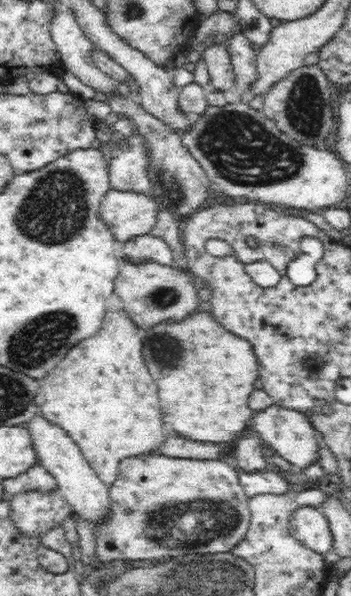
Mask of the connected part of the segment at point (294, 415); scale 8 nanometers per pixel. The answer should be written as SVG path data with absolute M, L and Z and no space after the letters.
M273 403L265 409L252 410L249 428L255 430L266 445L274 448L275 453L297 469L303 469L319 459L317 444L321 439L304 413Z

